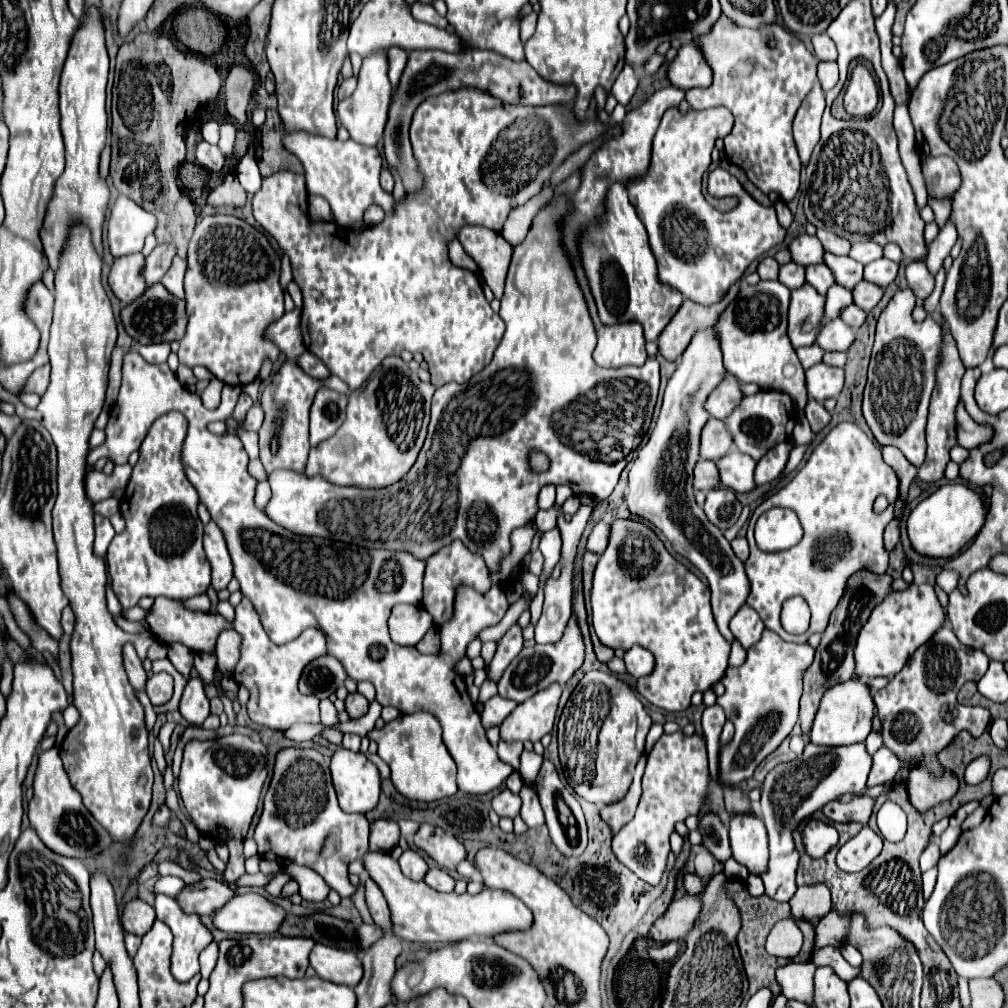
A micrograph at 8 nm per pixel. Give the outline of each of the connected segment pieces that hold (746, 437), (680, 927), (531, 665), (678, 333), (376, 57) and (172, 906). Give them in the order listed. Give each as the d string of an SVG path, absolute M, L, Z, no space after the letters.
M760 390L754 396L744 396L742 404L726 418L726 426L730 434L734 436L734 446L752 456L754 460L760 460L770 448L776 444L790 440L790 414L792 414L792 398L788 394L776 392L776 390Z
M678 886L674 900L668 912L652 926L652 940L668 944L672 940L684 938L692 924L696 924L696 916L700 916L700 894L686 894L682 886Z
M572 616L564 636L556 644L546 644L546 646L536 644L532 648L524 648L512 660L512 664L506 668L504 676L498 682L498 694L508 700L516 700L520 704L520 702L528 700L530 696L534 696L536 692L548 688L548 684L556 682L556 684L564 686L572 678L572 674L582 666L582 662L584 662L584 642L582 642L576 618Z
M686 300L680 312L676 312L668 328L664 328L664 332L658 338L660 354L668 362L676 362L682 356L684 348L688 346L696 328L706 326L706 324L716 324L716 320L720 320L720 312L724 312L726 306L728 304L724 300L714 306L702 306L692 300Z
M376 50L364 56L358 86L354 94L338 103L337 117L343 127L350 132L350 138L364 146L376 146L384 136L384 126L388 122L388 104L392 98L392 86L388 80L388 50Z
M158 894L154 900L156 916L170 926L174 934L172 976L178 982L188 982L200 972L198 954L214 940L212 932L202 924L200 916L186 914L176 898Z

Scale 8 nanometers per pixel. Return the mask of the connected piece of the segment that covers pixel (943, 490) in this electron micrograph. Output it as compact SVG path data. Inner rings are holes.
M954 482L940 486L934 494L922 500L908 516L906 530L914 550L918 550L920 554L934 558L950 558L980 534L986 524L986 516L988 508L984 504L984 498L974 488Z

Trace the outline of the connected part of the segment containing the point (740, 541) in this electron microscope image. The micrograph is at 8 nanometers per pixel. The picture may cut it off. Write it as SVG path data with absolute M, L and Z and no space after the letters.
M736 536L736 538L732 540L732 550L734 550L734 554L744 562L744 560L749 557L748 540L746 540L744 536Z

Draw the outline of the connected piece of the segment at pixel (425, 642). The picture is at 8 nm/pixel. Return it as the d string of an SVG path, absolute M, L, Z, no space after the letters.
M430 628L424 634L424 638L416 644L416 648L422 654L440 654L440 636L438 636L438 630L436 628Z

